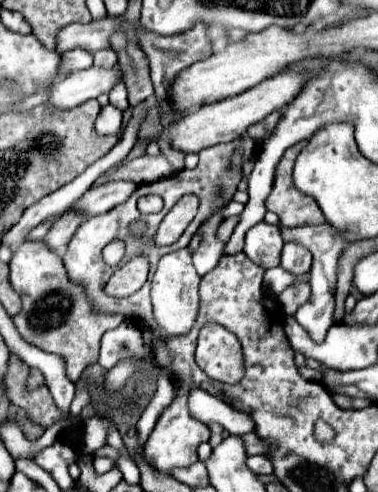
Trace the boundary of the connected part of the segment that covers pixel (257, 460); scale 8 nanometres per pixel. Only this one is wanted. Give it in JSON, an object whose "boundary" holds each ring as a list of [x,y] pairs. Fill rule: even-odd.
{"boundary":[[[262,454],[250,456],[246,464],[248,464],[248,468],[250,468],[254,474],[272,474],[272,472],[274,472],[270,458],[266,458],[266,456],[262,456]]]}

